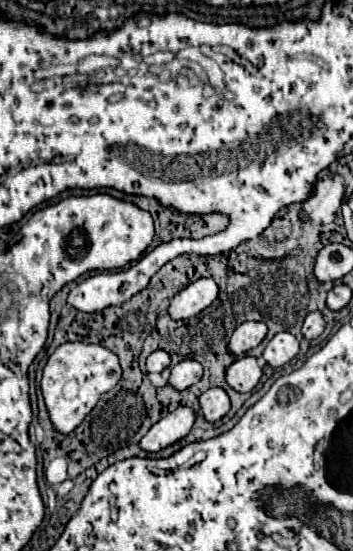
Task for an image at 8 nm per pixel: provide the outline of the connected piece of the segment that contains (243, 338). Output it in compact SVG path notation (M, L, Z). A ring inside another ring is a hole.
M242 322L228 344L228 352L236 356L244 356L248 350L256 348L266 336L266 324L264 322Z

